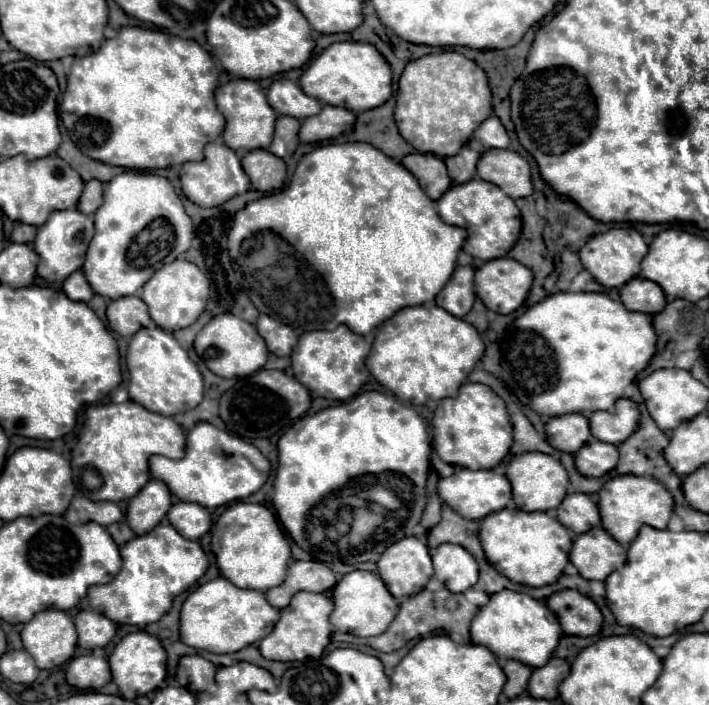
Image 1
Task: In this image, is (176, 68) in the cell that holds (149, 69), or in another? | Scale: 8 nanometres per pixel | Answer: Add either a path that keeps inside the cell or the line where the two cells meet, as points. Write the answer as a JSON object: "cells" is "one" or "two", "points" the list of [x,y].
{"cells":"one","points":[[159,57]]}

